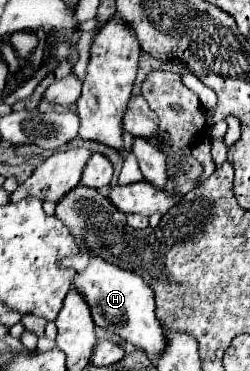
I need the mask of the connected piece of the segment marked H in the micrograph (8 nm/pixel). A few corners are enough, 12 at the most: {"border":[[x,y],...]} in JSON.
{"border":[[91,249],[73,289],[95,325],[165,349],[151,287]]}

